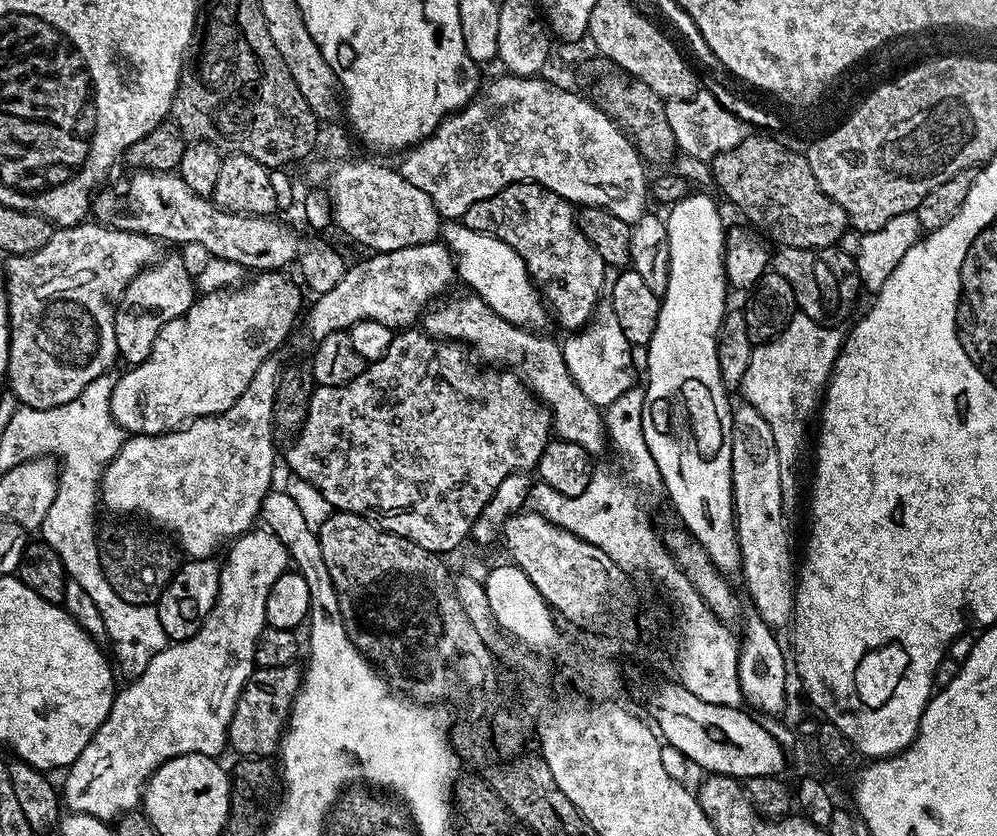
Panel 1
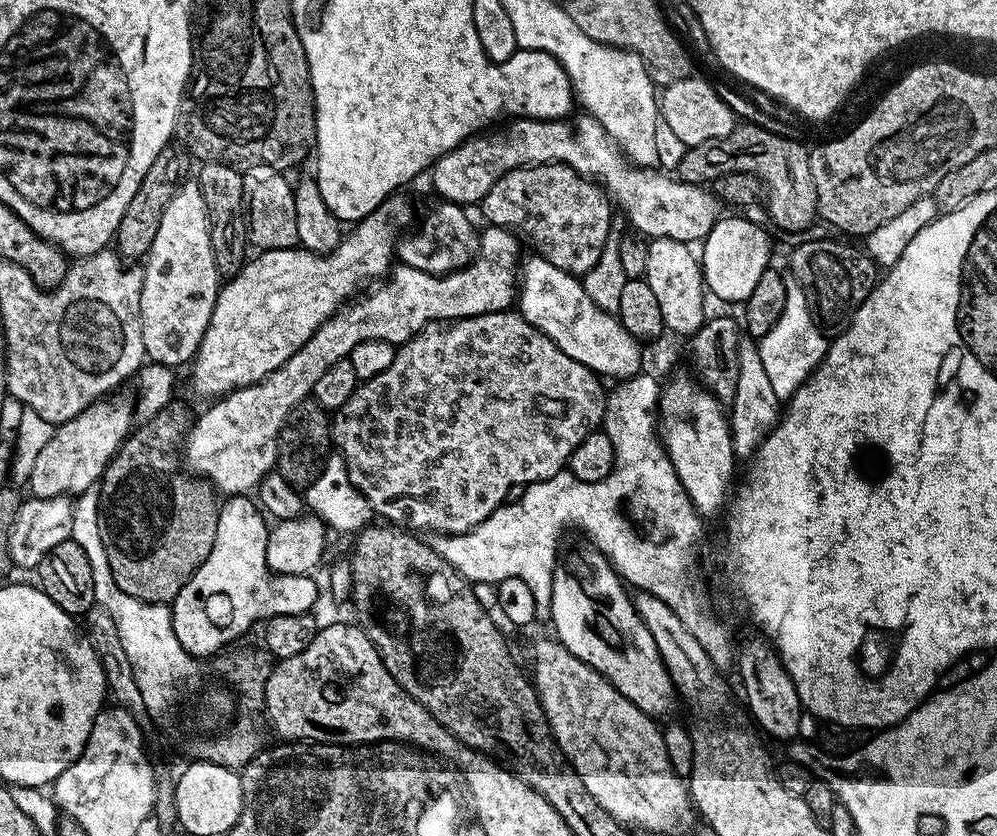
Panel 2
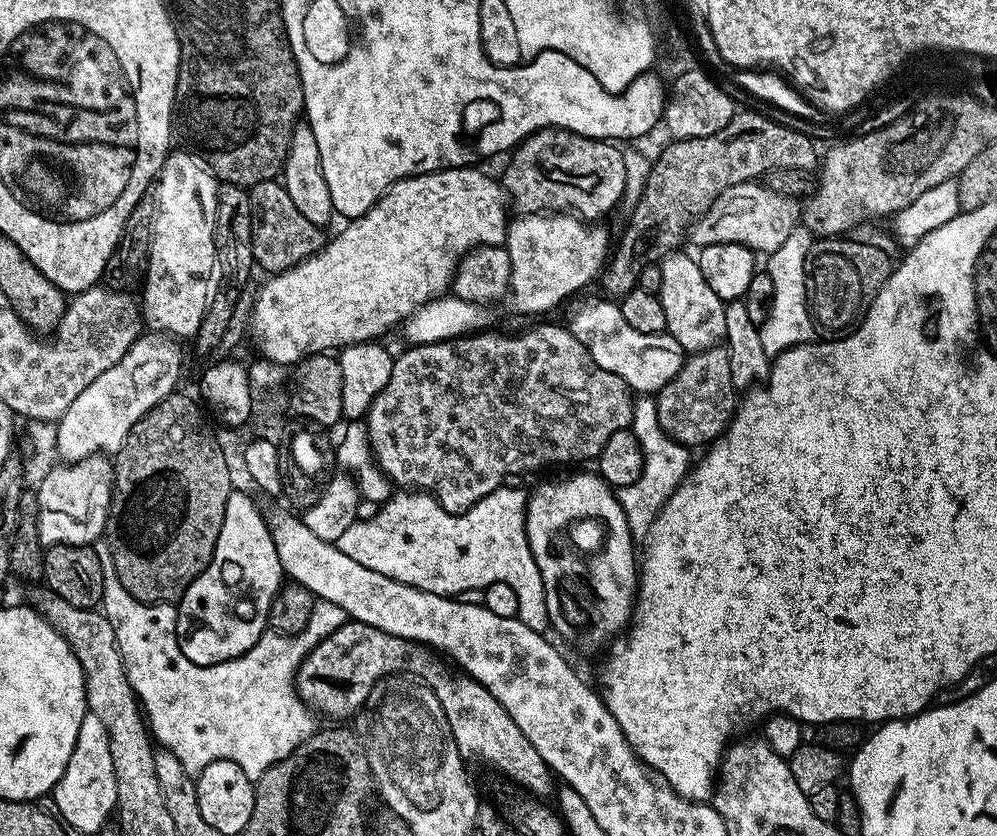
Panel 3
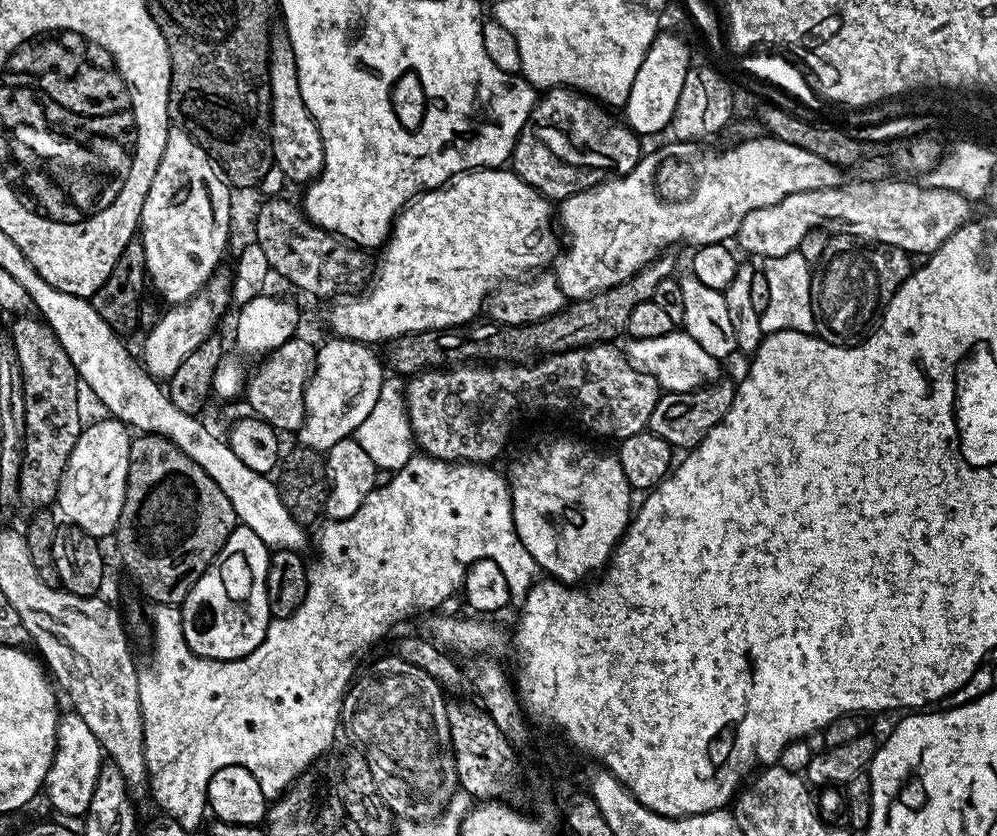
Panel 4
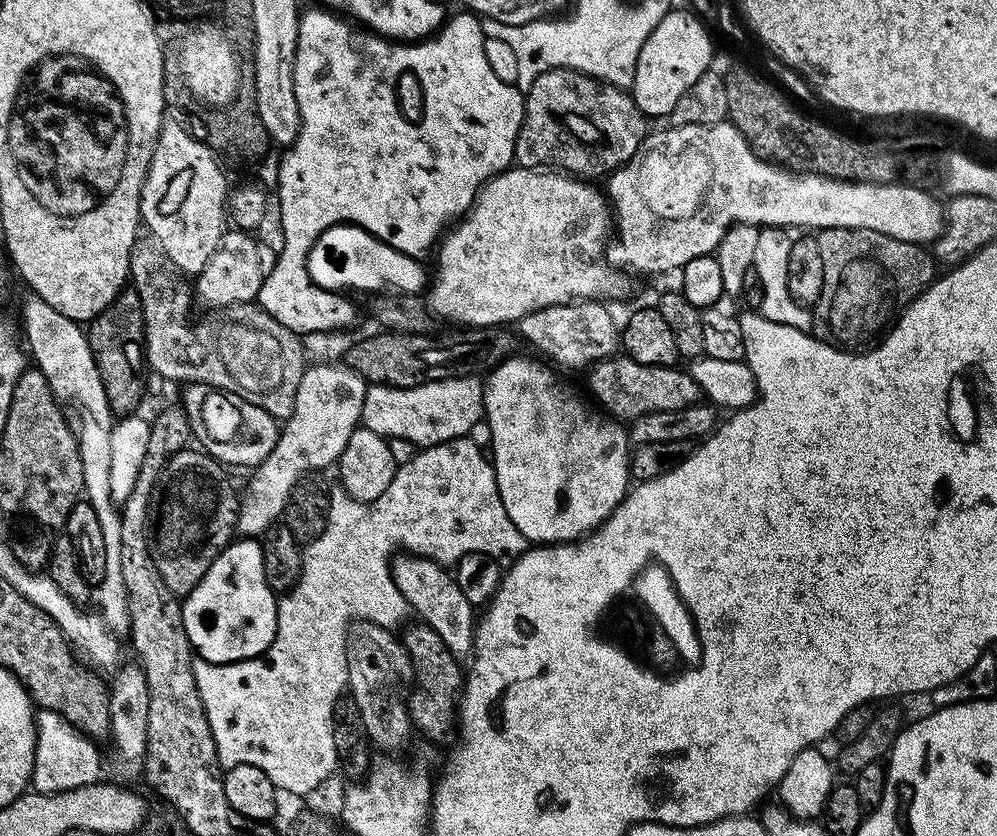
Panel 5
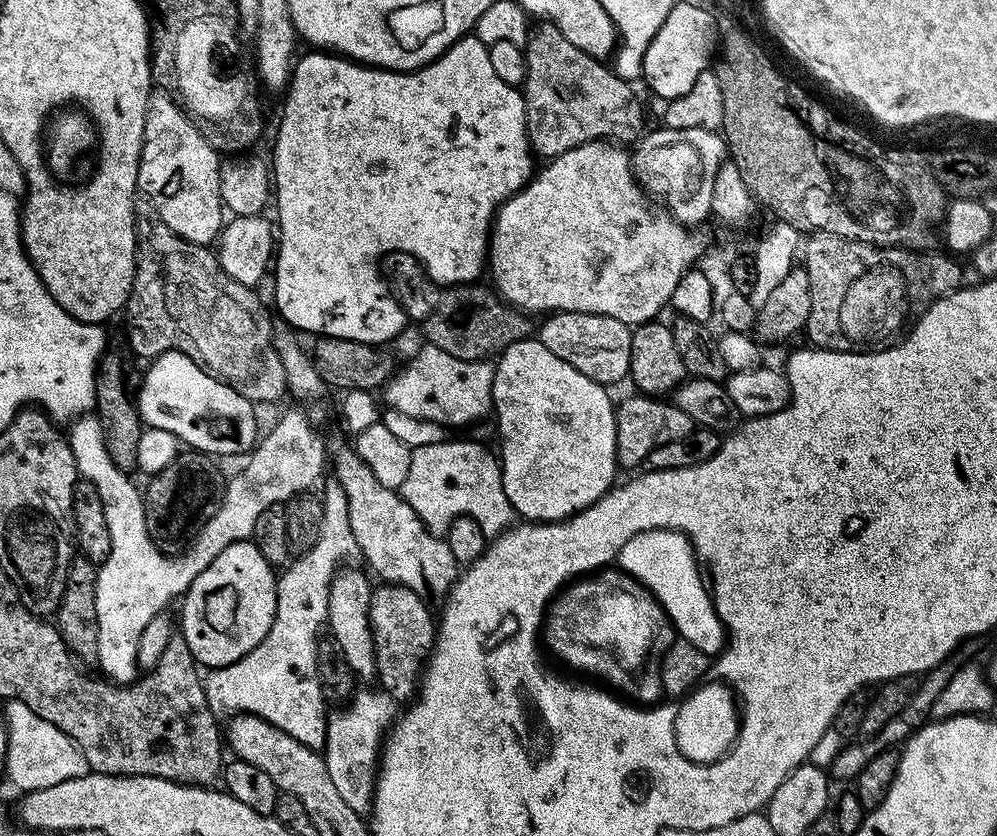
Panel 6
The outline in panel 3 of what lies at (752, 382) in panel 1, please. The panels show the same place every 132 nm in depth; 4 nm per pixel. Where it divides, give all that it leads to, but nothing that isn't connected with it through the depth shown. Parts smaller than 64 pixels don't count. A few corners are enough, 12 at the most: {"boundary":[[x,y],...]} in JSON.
{"boundary":[[797,226],[767,257],[774,306],[759,325],[778,357],[813,343],[806,290],[812,233]]}

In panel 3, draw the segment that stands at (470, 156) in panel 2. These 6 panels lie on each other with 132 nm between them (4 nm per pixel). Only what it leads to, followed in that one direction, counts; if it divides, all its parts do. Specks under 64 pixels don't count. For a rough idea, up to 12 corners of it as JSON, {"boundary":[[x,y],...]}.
{"boundary":[[760,182],[718,194],[693,223],[697,249],[770,254],[802,216]]}

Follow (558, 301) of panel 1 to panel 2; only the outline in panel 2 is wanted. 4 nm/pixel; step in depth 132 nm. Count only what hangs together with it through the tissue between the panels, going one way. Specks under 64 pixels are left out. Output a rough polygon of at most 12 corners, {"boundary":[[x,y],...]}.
{"boundary":[[568,164],[507,172],[478,205],[583,277],[614,223]]}

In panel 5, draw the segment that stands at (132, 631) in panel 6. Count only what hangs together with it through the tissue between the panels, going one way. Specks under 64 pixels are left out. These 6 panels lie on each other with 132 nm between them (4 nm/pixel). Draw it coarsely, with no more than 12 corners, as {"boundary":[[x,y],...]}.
{"boundary":[[42,298],[20,308],[27,351],[76,436],[102,522],[98,611],[129,631],[120,513],[114,413],[85,329]]}

